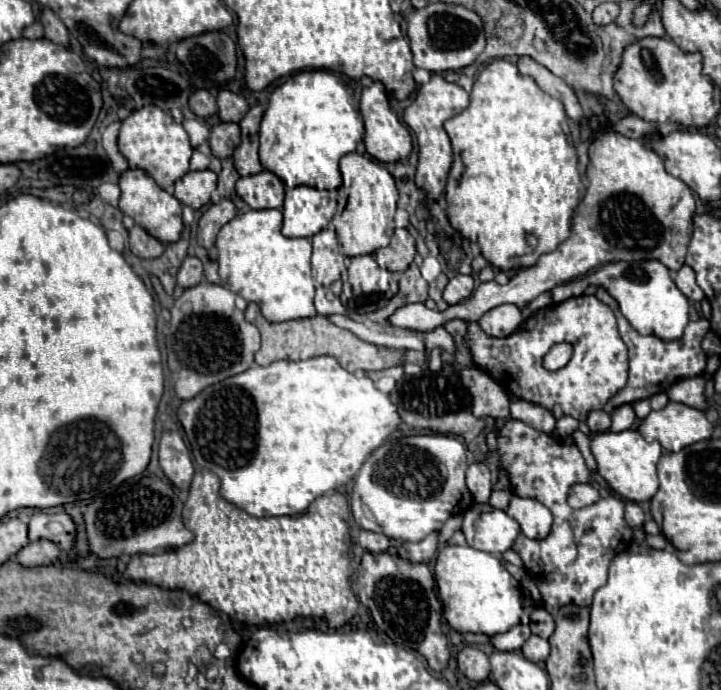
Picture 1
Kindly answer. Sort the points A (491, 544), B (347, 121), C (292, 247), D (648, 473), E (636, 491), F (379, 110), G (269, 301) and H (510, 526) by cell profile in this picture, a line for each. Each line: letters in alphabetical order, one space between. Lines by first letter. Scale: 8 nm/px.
A H
B
C G
D E
F

